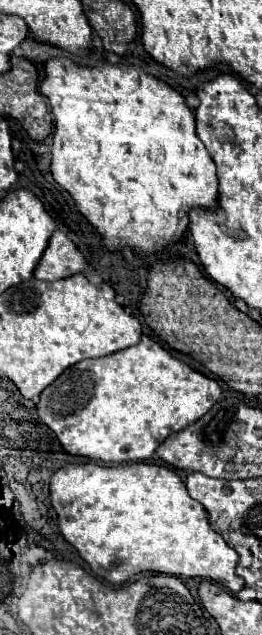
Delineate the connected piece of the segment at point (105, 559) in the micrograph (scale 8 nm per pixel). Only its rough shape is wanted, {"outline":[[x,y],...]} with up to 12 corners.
{"outline":[[157,463],[51,477],[63,537],[108,583],[155,571],[233,593],[237,551]]}

